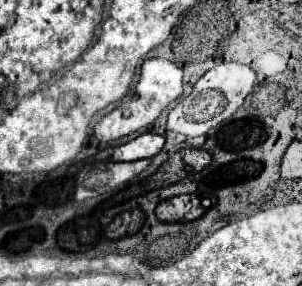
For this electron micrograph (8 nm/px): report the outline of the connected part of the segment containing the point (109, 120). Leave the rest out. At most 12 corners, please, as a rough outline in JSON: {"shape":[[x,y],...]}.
{"shape":[[147,59],[133,101],[95,125],[113,141],[151,125],[183,93],[183,71]]}

